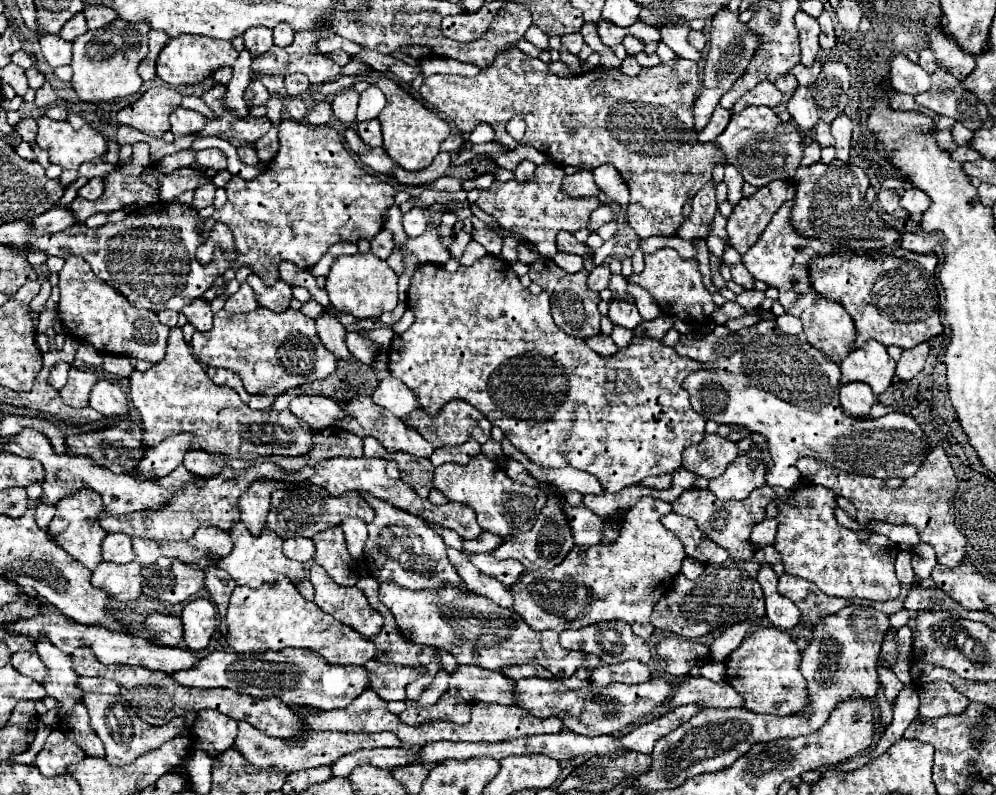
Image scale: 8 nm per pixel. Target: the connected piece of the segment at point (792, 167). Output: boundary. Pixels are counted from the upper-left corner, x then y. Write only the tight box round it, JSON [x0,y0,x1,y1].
[716,106,802,186]

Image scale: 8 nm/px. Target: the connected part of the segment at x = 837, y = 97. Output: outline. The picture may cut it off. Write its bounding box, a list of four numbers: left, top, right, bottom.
[788,62,850,132]

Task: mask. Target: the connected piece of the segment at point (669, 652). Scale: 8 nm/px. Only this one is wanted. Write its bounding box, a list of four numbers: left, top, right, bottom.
[656,636,710,678]

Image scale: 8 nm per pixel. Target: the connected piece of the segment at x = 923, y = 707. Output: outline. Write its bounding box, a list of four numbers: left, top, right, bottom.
[918,682,970,718]

